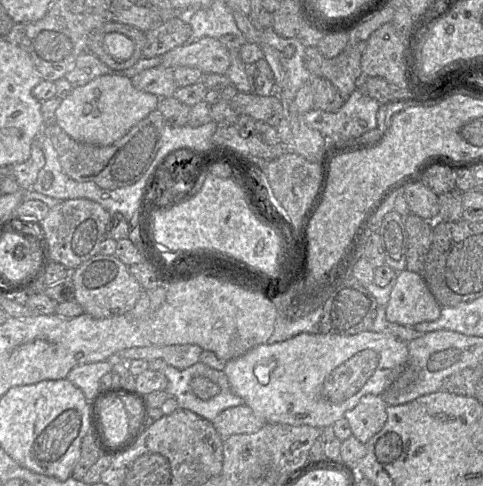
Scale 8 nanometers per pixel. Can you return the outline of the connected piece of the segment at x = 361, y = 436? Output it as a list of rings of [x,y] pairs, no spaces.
[[[365,395],[343,416],[349,423],[352,436],[366,444],[382,430],[387,421],[387,404],[381,396]]]

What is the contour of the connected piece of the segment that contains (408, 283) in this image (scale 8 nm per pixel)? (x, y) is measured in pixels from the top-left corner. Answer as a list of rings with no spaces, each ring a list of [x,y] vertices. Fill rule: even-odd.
[[[406,269],[397,273],[397,281],[386,305],[388,321],[414,327],[421,322],[437,320],[441,309],[421,273]]]

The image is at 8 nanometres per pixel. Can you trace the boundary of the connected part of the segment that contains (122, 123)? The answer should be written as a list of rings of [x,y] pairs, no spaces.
[[[108,73],[86,85],[73,87],[56,110],[56,123],[73,139],[93,145],[111,145],[136,123],[158,108],[160,98],[138,90],[123,73]]]

